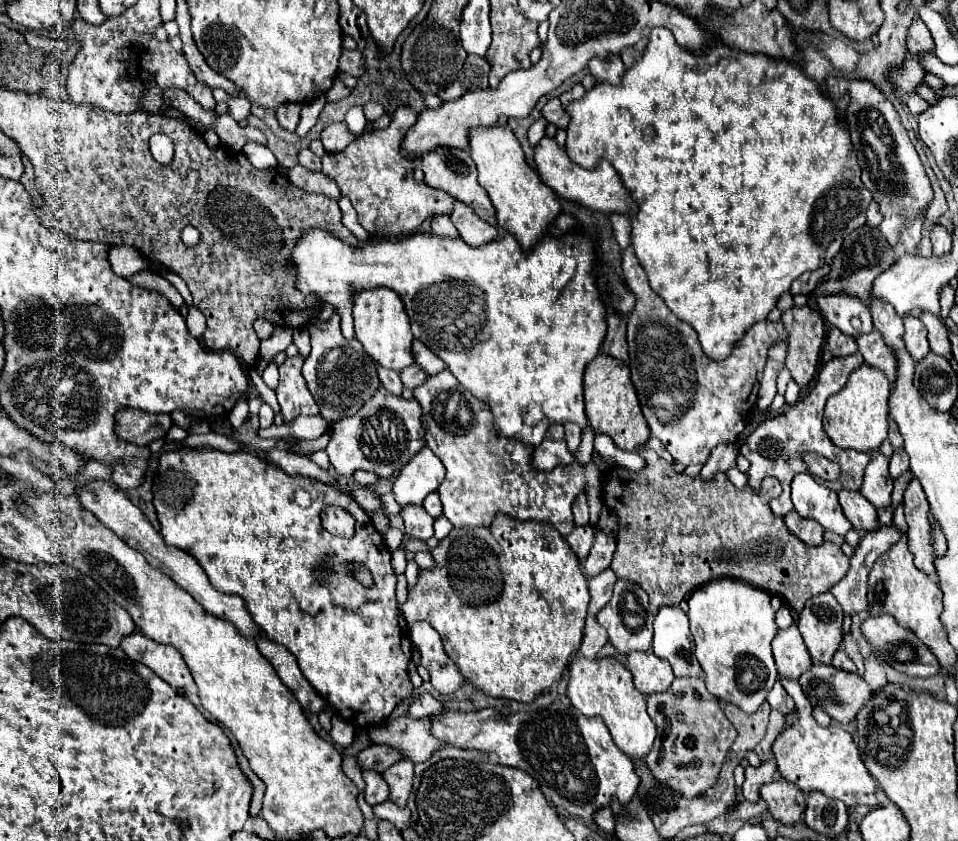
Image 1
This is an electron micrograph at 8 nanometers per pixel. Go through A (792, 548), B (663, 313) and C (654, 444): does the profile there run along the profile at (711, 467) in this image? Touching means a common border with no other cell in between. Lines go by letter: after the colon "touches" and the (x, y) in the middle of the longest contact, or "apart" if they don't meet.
A: touches (711, 476)
B: touches (715, 446)
C: apart

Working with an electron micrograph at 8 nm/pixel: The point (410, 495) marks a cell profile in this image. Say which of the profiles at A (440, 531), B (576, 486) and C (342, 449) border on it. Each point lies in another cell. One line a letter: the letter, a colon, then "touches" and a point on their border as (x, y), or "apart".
A: apart
B: touches (441, 461)
C: touches (412, 457)

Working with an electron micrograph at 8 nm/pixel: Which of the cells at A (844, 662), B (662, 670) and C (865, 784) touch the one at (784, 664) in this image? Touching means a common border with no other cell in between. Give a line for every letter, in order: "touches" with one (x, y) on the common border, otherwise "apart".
A: apart
B: apart
C: touches (788, 677)

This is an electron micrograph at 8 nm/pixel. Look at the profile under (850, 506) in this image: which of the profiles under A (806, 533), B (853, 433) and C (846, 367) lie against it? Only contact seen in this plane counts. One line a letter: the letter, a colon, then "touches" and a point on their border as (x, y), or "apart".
A: apart
B: apart
C: touches (848, 489)

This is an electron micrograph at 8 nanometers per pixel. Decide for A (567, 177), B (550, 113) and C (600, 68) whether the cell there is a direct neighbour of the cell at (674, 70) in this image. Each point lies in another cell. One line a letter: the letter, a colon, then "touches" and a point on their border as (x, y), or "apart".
A: touches (615, 171)
B: touches (570, 117)
C: touches (612, 83)

